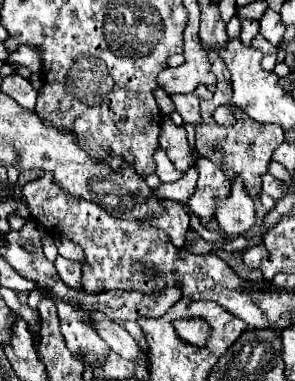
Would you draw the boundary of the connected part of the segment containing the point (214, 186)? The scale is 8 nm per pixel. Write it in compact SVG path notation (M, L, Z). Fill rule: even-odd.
M203 156L195 162L195 168L199 170L199 180L195 192L189 196L189 208L201 218L211 218L215 212L213 200L229 194L229 178L219 164L205 160Z

